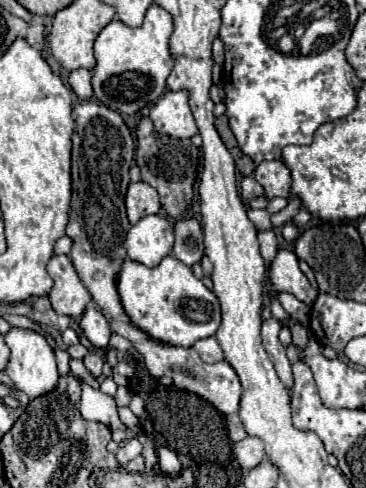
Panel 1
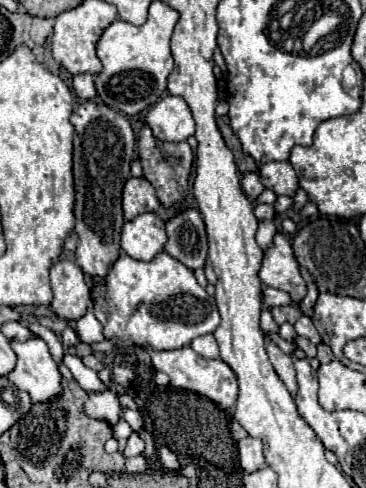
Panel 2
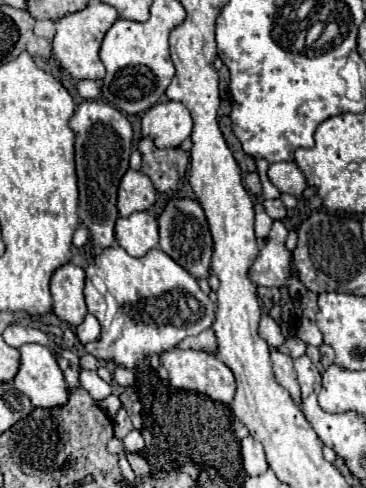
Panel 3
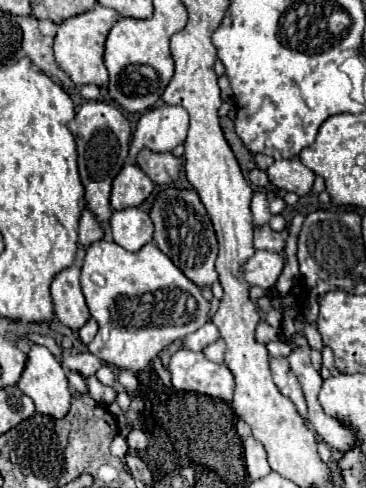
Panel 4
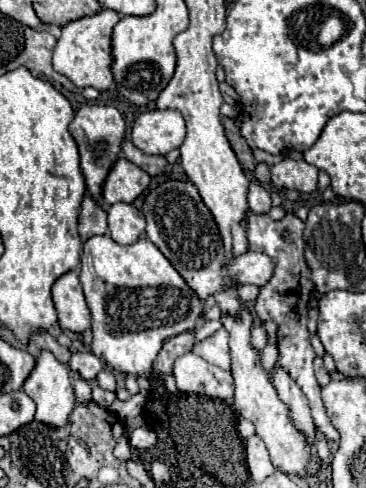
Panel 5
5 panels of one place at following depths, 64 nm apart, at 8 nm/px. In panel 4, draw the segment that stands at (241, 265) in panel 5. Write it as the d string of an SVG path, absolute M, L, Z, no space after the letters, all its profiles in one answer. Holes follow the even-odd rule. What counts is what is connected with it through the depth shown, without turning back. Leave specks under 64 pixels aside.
M258 250L244 266L242 276L250 286L260 286L266 290L272 290L282 274L284 258L276 256L276 252L264 252Z

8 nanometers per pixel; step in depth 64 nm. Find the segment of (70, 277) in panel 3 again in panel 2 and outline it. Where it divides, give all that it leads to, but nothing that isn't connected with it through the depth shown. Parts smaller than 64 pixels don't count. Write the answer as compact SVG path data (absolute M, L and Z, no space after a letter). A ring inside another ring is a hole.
M60 256L50 266L50 282L54 292L52 310L68 320L84 316L90 304L90 286L86 286L82 270L66 256Z

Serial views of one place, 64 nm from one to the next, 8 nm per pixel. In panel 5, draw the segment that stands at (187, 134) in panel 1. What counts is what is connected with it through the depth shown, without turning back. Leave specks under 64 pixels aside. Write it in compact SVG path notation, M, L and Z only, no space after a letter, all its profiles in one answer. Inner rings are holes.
M168 108L142 112L132 126L130 140L138 150L146 154L164 156L170 150L178 148L184 142L184 136L186 136L184 116Z

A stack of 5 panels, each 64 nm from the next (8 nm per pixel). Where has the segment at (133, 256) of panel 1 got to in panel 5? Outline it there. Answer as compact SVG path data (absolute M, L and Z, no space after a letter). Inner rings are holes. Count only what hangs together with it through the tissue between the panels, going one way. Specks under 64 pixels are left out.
M114 204L108 210L108 230L118 244L136 244L144 236L144 214L134 204Z

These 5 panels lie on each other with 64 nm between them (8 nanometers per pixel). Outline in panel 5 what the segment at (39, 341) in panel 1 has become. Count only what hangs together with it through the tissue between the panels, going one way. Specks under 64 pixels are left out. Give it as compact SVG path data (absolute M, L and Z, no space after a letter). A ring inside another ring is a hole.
M42 350L38 356L36 356L36 366L34 370L30 372L30 376L26 378L22 390L36 402L36 420L38 422L44 422L48 426L64 426L76 400L74 400L74 390L72 390L72 384L70 384L70 372L64 364L60 364L52 352L48 350Z

